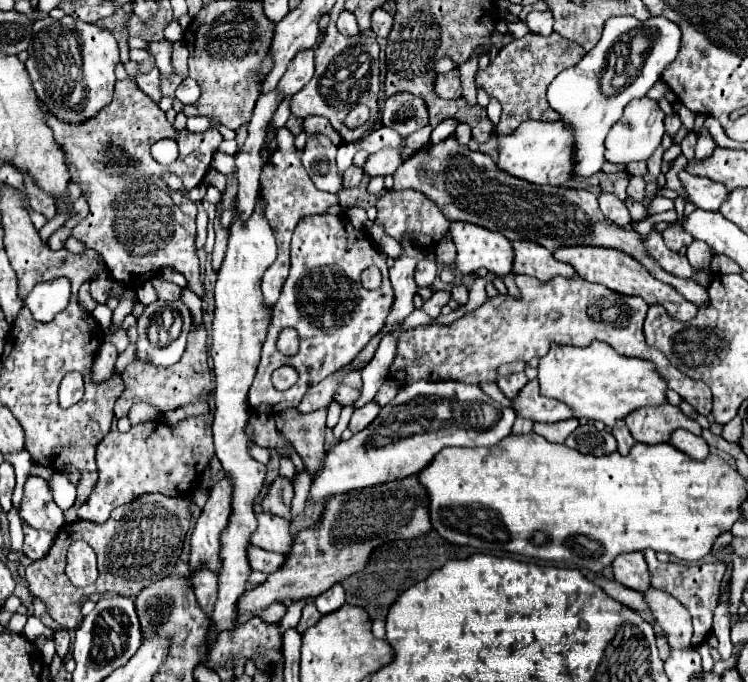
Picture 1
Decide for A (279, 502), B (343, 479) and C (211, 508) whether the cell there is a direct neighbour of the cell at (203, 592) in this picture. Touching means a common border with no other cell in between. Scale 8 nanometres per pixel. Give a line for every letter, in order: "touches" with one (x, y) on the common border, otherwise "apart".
A: apart
B: apart
C: touches (205, 566)

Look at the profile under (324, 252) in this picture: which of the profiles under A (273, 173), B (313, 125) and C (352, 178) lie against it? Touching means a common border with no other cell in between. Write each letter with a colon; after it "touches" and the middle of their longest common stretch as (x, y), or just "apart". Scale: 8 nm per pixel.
A: touches (289, 252)
B: apart
C: apart

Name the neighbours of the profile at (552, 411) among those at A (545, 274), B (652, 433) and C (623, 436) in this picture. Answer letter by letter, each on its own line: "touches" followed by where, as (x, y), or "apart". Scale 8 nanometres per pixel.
A: apart
B: apart
C: apart

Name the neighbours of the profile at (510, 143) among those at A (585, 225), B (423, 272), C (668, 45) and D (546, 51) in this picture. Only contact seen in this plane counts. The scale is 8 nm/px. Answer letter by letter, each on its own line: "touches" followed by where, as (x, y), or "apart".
A: touches (523, 179)
B: apart
C: touches (571, 145)
D: touches (525, 121)

